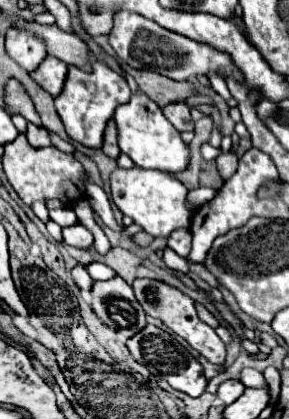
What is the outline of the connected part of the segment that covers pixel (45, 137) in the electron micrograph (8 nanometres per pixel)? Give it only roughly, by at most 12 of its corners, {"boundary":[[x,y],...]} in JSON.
{"boundary":[[27,123],[27,139],[33,147],[49,147],[51,133]]}

